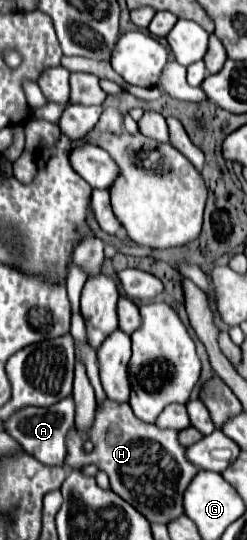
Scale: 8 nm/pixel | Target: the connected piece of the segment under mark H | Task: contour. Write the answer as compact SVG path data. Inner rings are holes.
M104 400L96 402L96 416L90 430L82 432L74 426L68 432L64 464L72 470L88 464L98 466L98 470L108 474L112 490L146 516L148 522L166 524L184 514L182 494L198 472L198 468L186 460L186 448L180 446L176 436L176 430L162 430L136 418L126 402ZM86 440L94 444L92 452L84 452L82 444Z

